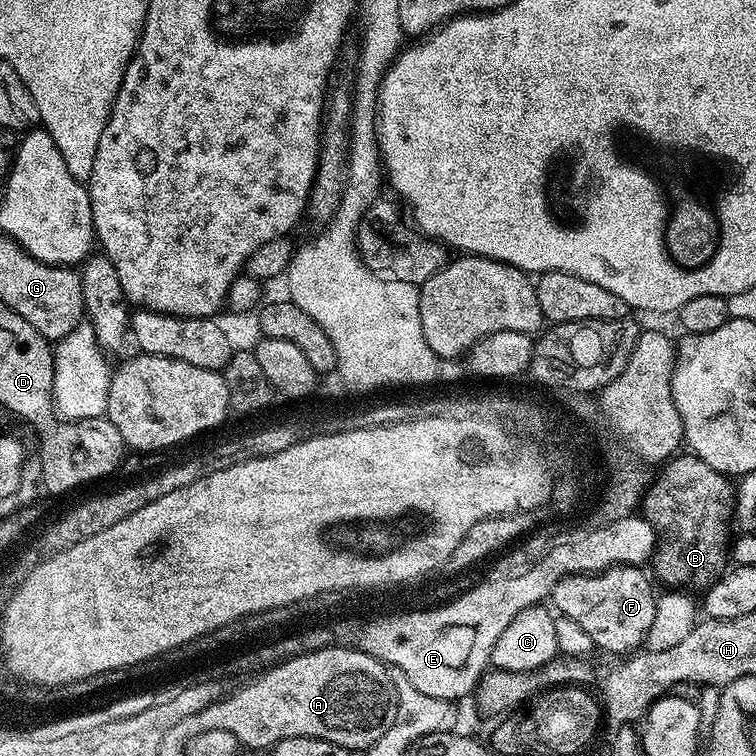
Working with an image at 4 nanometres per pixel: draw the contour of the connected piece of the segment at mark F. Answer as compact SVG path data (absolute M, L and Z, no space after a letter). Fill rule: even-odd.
M616 564L604 572L563 576L552 591L551 607L559 615L570 618L570 622L578 622L578 626L590 634L597 649L623 654L635 653L648 639L658 599L658 592L652 589L653 581L649 573L644 571L643 567L634 564Z

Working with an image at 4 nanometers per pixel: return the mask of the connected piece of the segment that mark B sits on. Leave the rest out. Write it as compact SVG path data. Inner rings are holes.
M673 455L661 467L665 468L660 473L655 473L648 491L643 496L642 515L658 533L658 543L650 561L650 568L654 576L656 571L655 579L668 584L664 586L669 589L680 590L688 586L684 584L693 584L694 587L700 588L699 590L704 590L726 571L724 556L726 560L726 549L730 544L728 519L733 519L734 516L734 484L729 477L706 466L706 462L702 462L696 456L680 455Z

